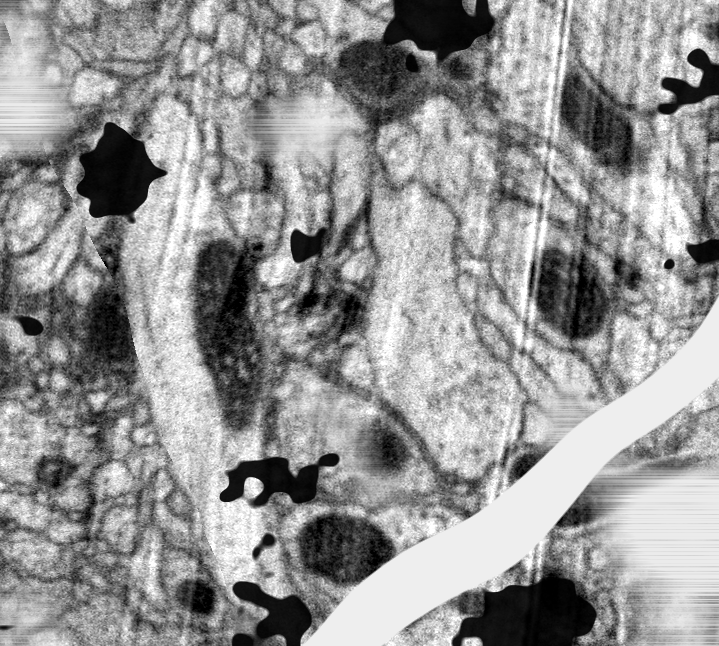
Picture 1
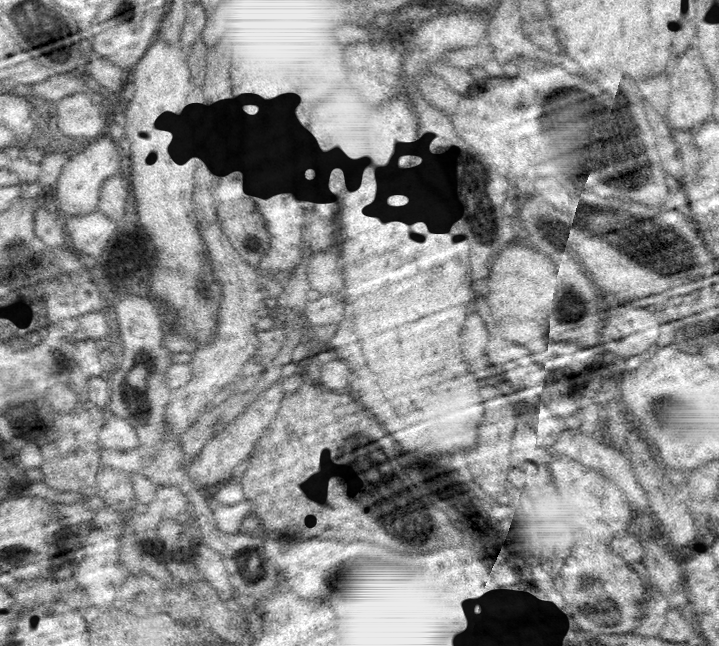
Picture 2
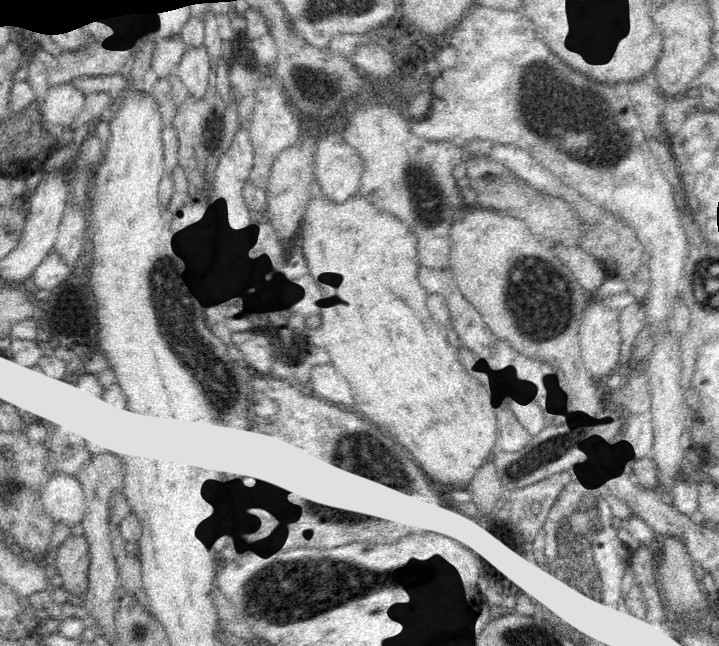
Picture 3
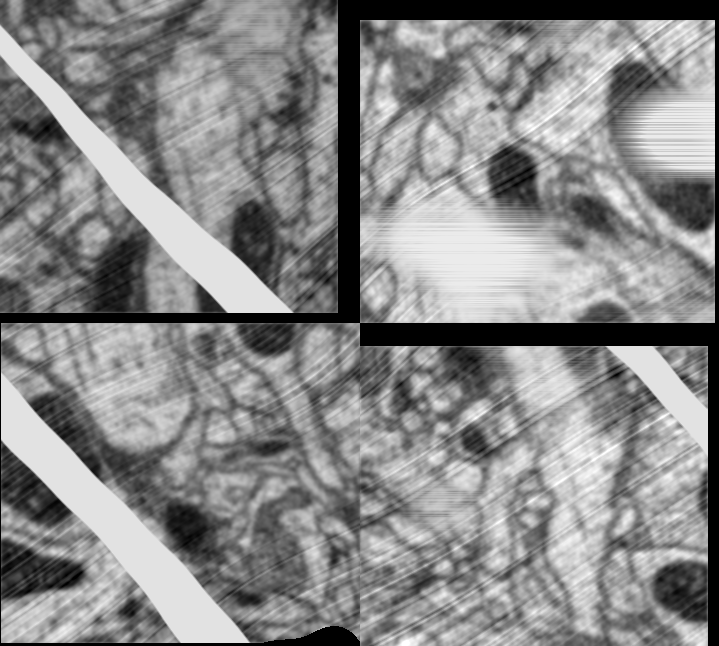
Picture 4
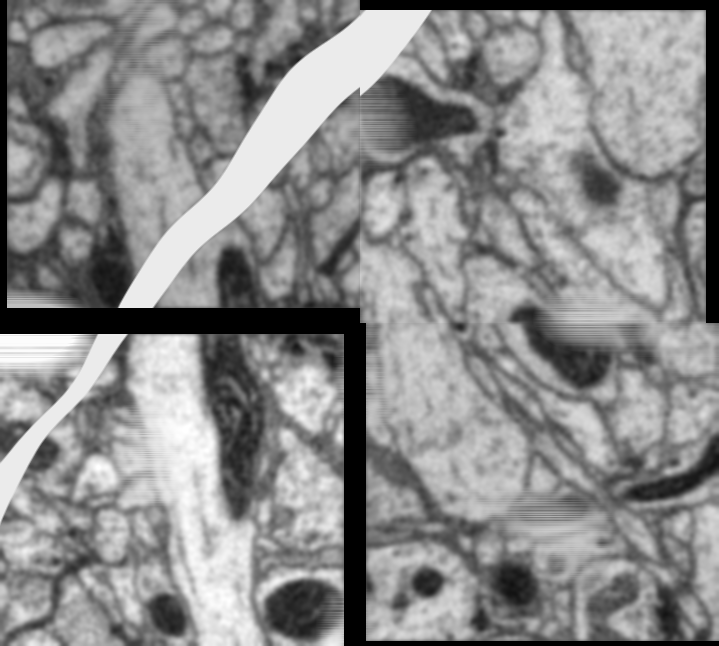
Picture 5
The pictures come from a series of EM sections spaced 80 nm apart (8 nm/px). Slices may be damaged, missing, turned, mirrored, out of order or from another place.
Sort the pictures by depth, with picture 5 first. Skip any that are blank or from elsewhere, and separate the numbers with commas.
5, 1, 3, 4, 2

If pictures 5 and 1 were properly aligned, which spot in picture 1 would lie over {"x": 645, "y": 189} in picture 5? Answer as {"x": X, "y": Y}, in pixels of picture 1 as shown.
{"x": 646, "y": 133}

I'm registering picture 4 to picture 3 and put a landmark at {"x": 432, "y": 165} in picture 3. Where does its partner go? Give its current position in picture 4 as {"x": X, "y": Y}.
{"x": 525, "y": 168}

